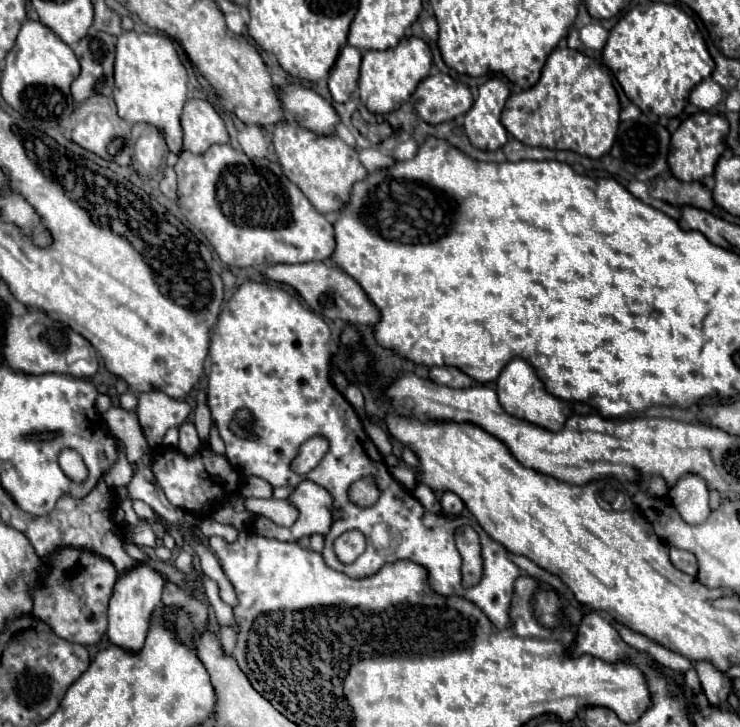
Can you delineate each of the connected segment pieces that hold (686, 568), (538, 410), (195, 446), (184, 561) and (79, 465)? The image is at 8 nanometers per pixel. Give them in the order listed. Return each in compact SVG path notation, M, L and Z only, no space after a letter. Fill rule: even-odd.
M678 547L669 548L669 557L672 561L672 565L682 571L682 573L688 573L688 575L696 575L698 573L698 561L696 557L690 553L690 551L682 551Z
M512 359L500 373L498 377L498 397L500 403L504 407L506 413L518 417L518 419L526 419L534 425L546 427L550 431L562 431L568 415L564 411L564 405L558 397L550 395L544 387L544 383L538 379L538 375L534 375L534 367L530 367L530 363L526 363L524 359Z
M186 421L186 423L182 423L182 425L178 427L178 431L180 431L180 445L178 445L178 449L180 449L184 455L194 455L194 453L202 447L194 423L188 423L188 421Z
M180 551L176 557L174 557L174 567L184 571L184 573L192 573L194 571L194 563L192 563L192 555L186 553L186 551Z
M62 449L58 455L58 463L60 463L60 469L76 483L82 483L88 475L82 457L74 449Z

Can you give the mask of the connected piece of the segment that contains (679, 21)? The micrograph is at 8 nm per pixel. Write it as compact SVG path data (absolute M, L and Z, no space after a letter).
M652 3L648 11L630 9L610 31L602 59L616 75L628 99L643 113L666 117L681 114L690 91L714 71L714 61L694 19L668 3Z

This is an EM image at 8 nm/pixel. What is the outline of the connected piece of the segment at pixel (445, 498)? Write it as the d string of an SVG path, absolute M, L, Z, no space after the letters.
M446 491L446 493L442 495L440 503L442 503L442 511L444 511L446 515L460 515L460 513L464 511L464 503L462 503L462 499L460 499L458 495L450 493L450 491Z

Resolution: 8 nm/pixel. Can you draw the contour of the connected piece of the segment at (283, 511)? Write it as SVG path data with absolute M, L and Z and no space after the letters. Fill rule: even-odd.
M246 499L246 509L272 519L276 525L290 527L298 519L298 509L290 501L280 499Z

